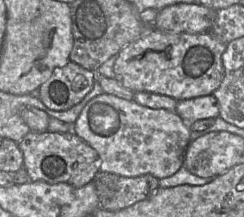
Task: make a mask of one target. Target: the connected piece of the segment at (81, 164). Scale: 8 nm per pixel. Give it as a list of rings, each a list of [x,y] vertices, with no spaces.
[[[30,131],[18,146],[23,153],[23,167],[32,181],[45,181],[50,184],[68,183],[82,187],[93,182],[100,172],[98,153],[73,131],[65,133]]]

